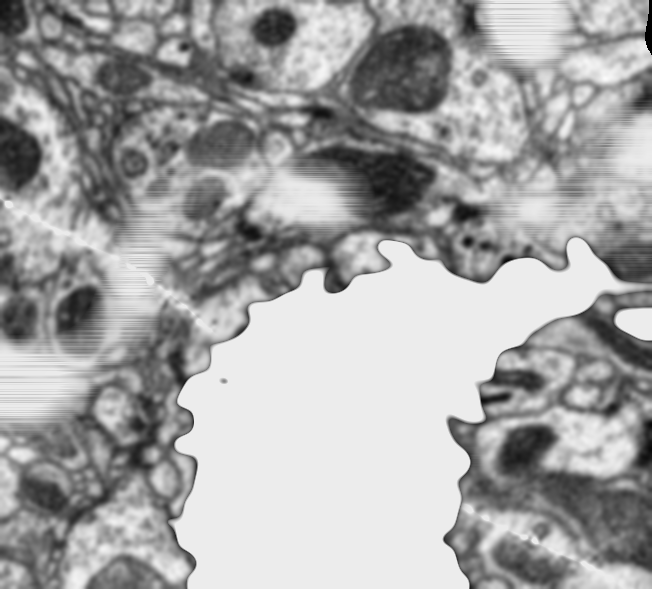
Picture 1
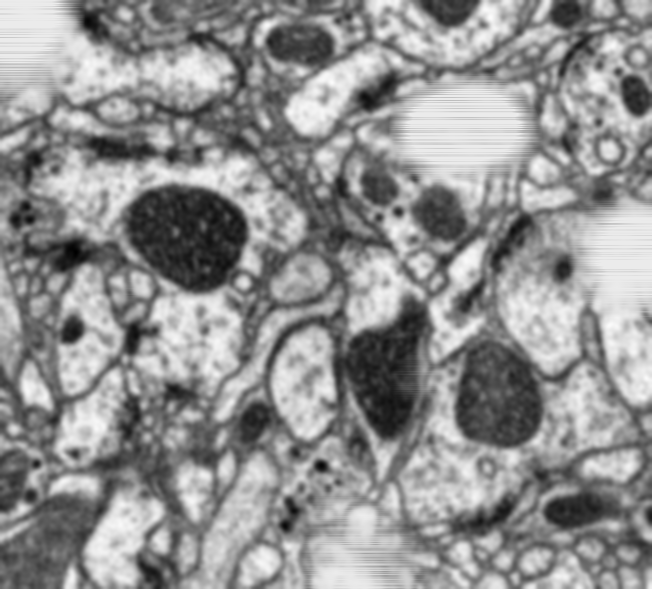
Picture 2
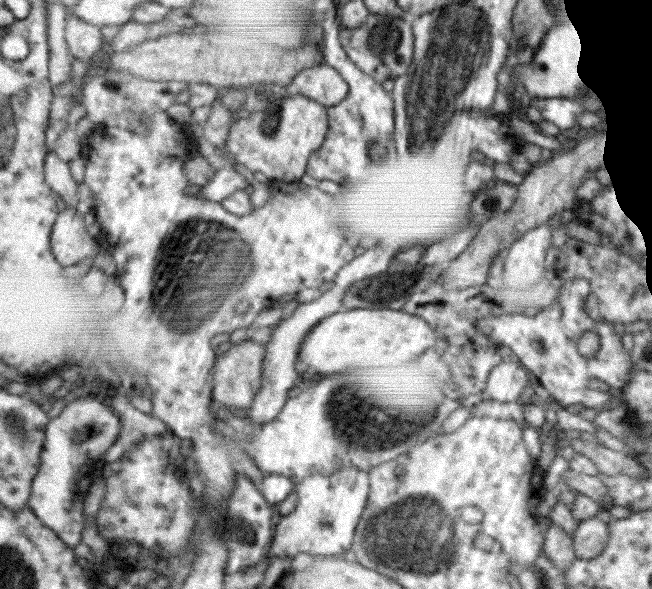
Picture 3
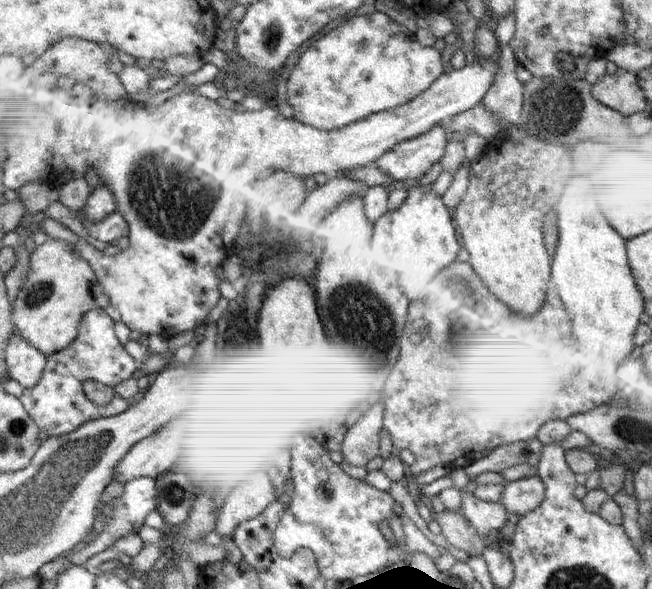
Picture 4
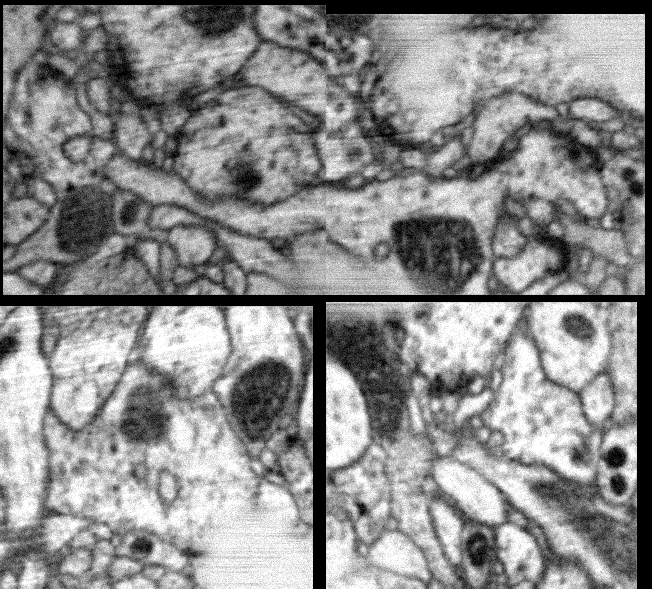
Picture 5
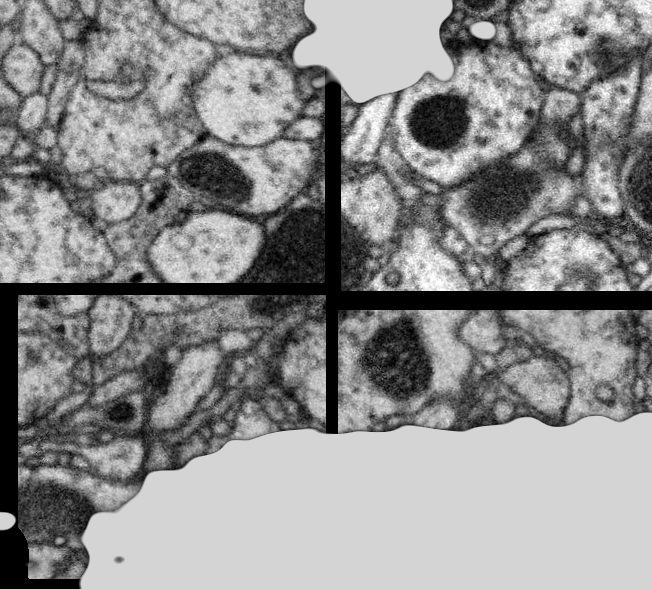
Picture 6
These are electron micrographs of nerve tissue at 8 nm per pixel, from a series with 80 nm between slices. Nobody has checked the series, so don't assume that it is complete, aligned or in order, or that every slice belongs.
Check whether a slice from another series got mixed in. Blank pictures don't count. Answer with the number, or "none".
none

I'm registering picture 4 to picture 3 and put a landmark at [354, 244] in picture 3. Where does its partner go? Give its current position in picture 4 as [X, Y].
[184, 341]

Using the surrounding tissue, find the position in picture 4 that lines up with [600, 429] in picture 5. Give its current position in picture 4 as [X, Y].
[26, 401]

